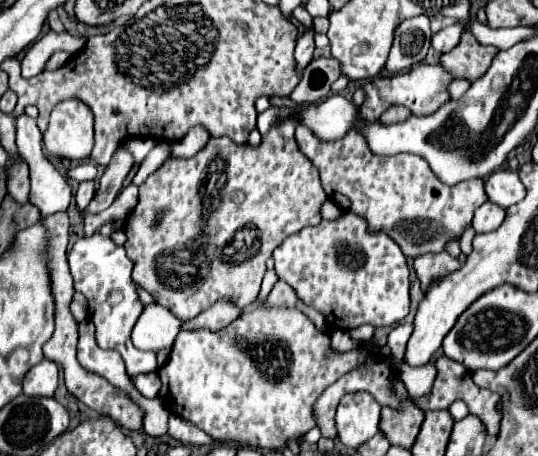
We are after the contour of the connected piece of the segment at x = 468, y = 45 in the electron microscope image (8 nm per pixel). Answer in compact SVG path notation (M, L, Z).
M464 28L460 44L442 56L442 66L454 78L468 78L474 82L486 74L496 54L498 54L496 46L480 46L480 42L476 42L472 32Z

